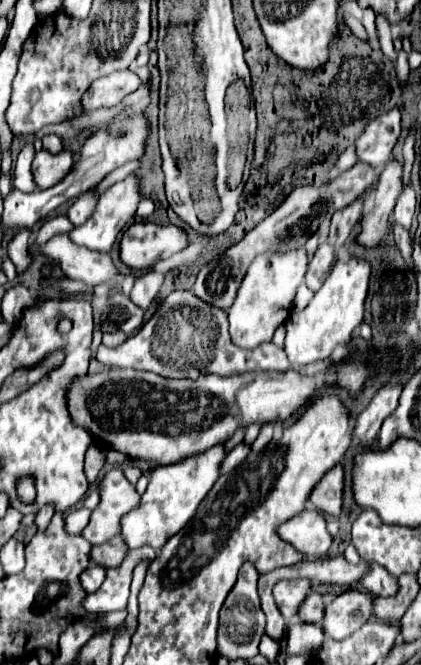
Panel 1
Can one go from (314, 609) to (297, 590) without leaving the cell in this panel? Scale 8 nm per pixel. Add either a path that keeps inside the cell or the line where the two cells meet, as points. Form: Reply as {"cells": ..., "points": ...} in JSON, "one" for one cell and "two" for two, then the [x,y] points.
{"cells":"two","points":[[298,620],[300,608],[303,606],[303,603],[306,601],[306,598],[308,597],[308,594],[311,592],[311,589],[313,587]]}

